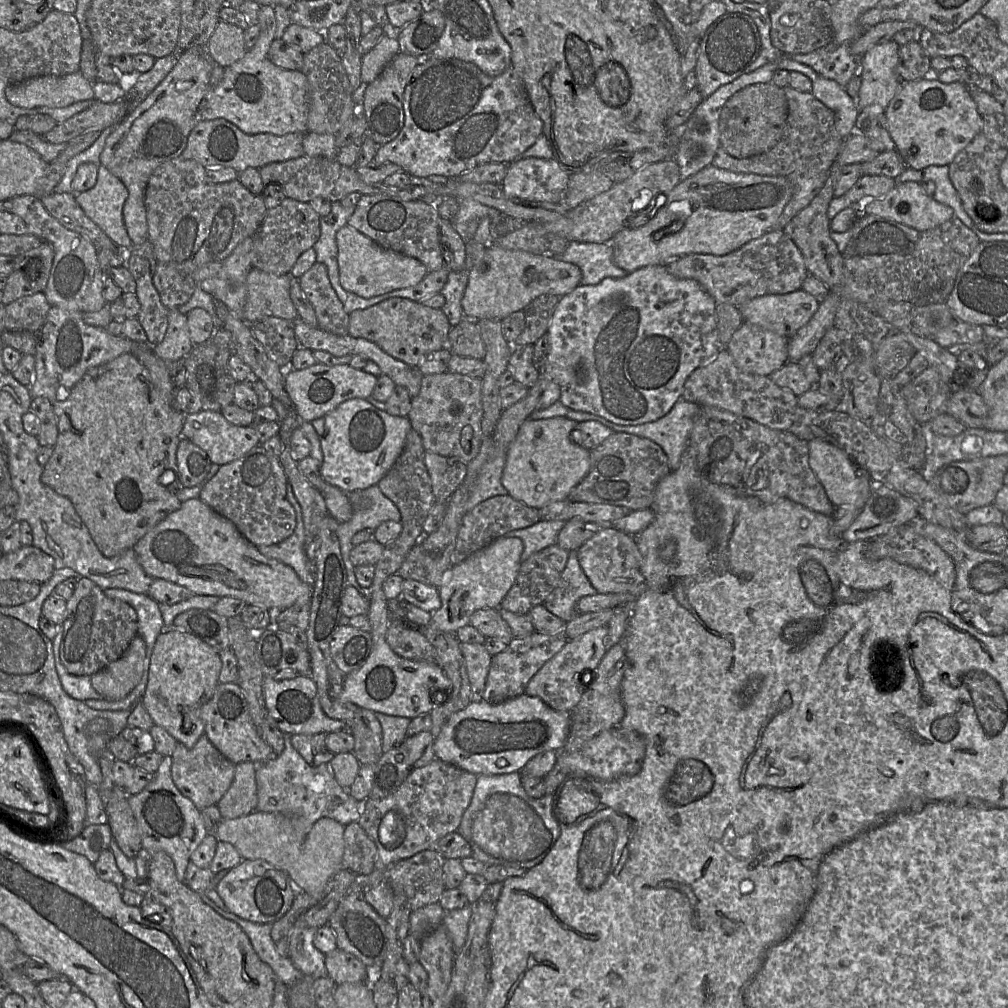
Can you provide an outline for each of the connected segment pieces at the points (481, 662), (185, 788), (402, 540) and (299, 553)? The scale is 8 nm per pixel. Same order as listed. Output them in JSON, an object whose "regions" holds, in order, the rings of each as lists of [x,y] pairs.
{"regions":[[[[460,642],[459,648],[471,686],[471,699],[474,702],[484,701],[483,694],[492,656],[483,644]]],[[[204,735],[191,748],[178,743],[171,760],[171,777],[175,786],[199,810],[216,806],[234,779],[236,764],[228,760]]],[[[411,428],[407,434],[403,451],[391,469],[377,483],[383,494],[398,507],[401,513],[400,522],[403,528],[395,540],[384,545],[383,554],[375,564],[375,575],[372,583],[373,591],[381,590],[384,581],[389,576],[397,574],[409,551],[423,537],[423,524],[429,512],[436,504],[430,475],[425,465],[425,454],[426,450],[423,447],[420,434]]],[[[299,516],[298,528],[283,541],[273,545],[257,546],[261,554],[291,566],[300,579],[310,585],[315,579],[315,566],[305,553],[306,532],[302,516]]]]}

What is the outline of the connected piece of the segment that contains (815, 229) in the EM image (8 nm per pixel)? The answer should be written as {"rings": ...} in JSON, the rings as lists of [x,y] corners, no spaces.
{"rings":[[[836,161],[830,168],[829,175],[815,198],[810,204],[795,215],[782,229],[783,232],[796,244],[803,255],[805,266],[809,275],[820,279],[830,290],[842,283],[843,278],[843,256],[836,243],[832,240],[830,233],[830,219],[828,207],[835,197],[834,189],[840,175],[842,166]]]}

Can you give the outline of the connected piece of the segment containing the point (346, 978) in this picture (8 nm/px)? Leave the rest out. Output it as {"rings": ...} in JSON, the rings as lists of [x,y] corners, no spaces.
{"rings":[[[336,949],[326,955],[326,974],[336,984],[366,981],[367,966],[353,954]]]}

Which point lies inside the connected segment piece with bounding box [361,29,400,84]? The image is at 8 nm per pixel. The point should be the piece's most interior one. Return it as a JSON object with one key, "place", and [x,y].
{"place":[374,61]}

